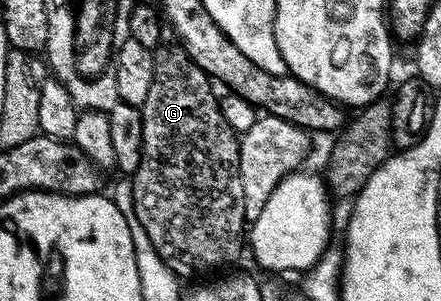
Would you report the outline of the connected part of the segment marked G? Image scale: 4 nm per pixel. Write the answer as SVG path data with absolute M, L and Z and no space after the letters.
M162 45L155 54L155 75L147 103L147 129L143 132L143 156L139 168L131 175L131 214L143 224L143 232L147 232L147 240L151 240L163 264L167 264L178 279L197 280L212 275L209 274L212 270L231 265L241 254L240 242L247 234L243 180L239 176L241 143L223 117L220 99L211 90L213 84L209 75L187 56L180 45L172 45Z

